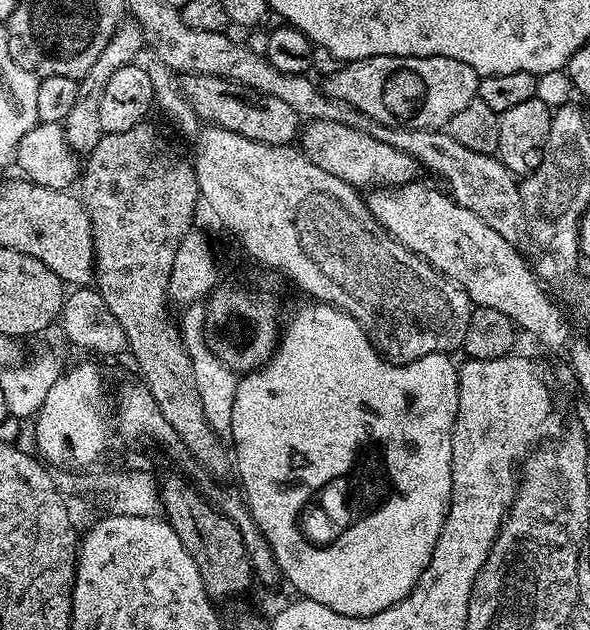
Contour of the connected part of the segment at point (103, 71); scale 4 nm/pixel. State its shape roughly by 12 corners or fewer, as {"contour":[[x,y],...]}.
{"contour":[[125,18],[98,62],[80,77],[62,125],[73,152],[87,154],[105,133],[98,108],[106,84],[137,63],[146,41]]}

